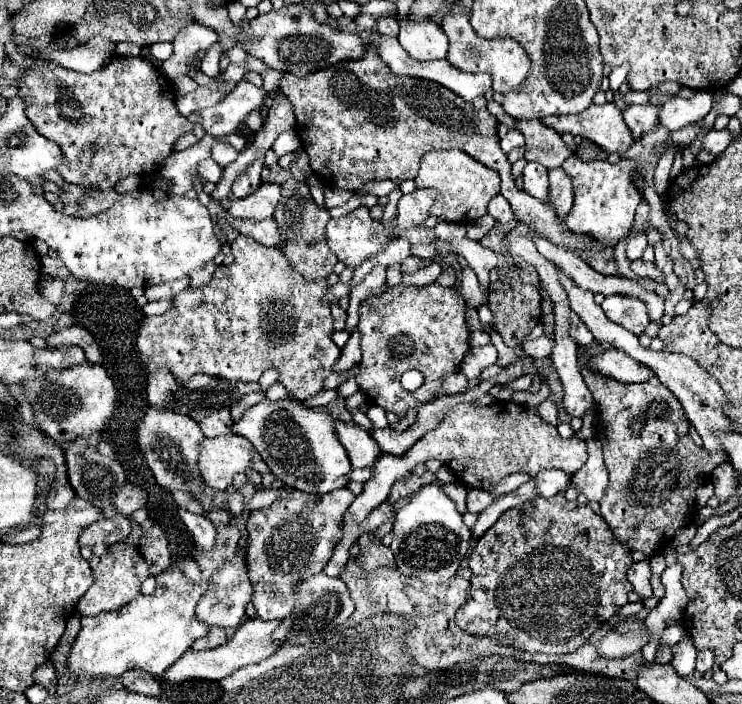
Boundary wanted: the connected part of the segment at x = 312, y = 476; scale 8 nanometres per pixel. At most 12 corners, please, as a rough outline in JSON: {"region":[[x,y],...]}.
{"region":[[264,399],[232,425],[278,481],[324,495],[352,471],[328,413]]}

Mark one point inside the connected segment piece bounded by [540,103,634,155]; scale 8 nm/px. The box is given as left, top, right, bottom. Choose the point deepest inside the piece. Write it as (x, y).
(604, 125)

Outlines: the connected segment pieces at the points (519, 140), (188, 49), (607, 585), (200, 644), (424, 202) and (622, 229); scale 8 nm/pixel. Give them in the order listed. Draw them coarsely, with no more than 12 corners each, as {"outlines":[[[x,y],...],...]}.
{"outlines":[[[516,129],[502,137],[504,153],[524,145],[524,135]],[[190,23],[172,41],[173,55],[161,74],[176,79],[188,70],[198,51],[216,43],[218,35]],[[564,493],[470,553],[456,625],[574,653],[628,603],[632,551]],[[220,627],[196,639],[192,649],[214,649],[226,643],[226,633]],[[414,189],[398,201],[396,225],[424,223],[436,191]],[[580,161],[566,227],[614,247],[642,195],[632,163]]]}

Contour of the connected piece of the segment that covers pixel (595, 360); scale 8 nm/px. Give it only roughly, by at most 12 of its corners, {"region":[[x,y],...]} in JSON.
{"region":[[608,349],[588,367],[620,383],[642,383],[652,375],[630,355]]}

